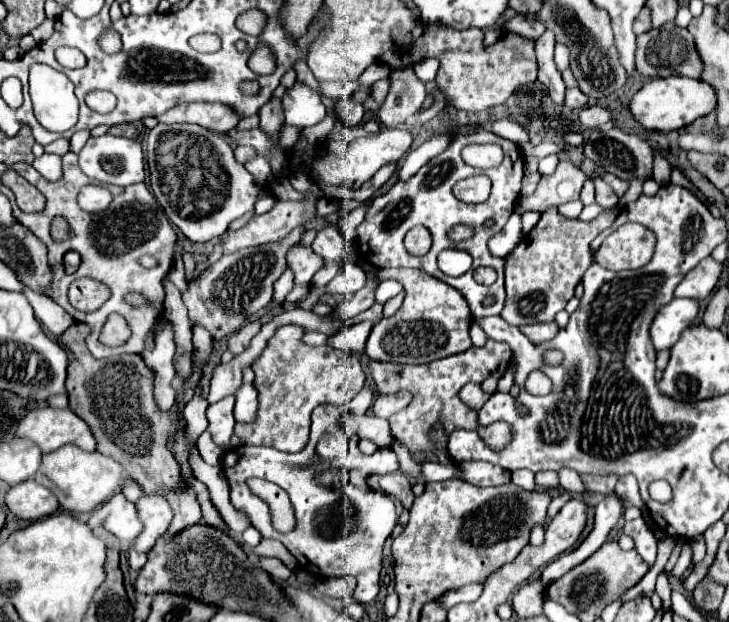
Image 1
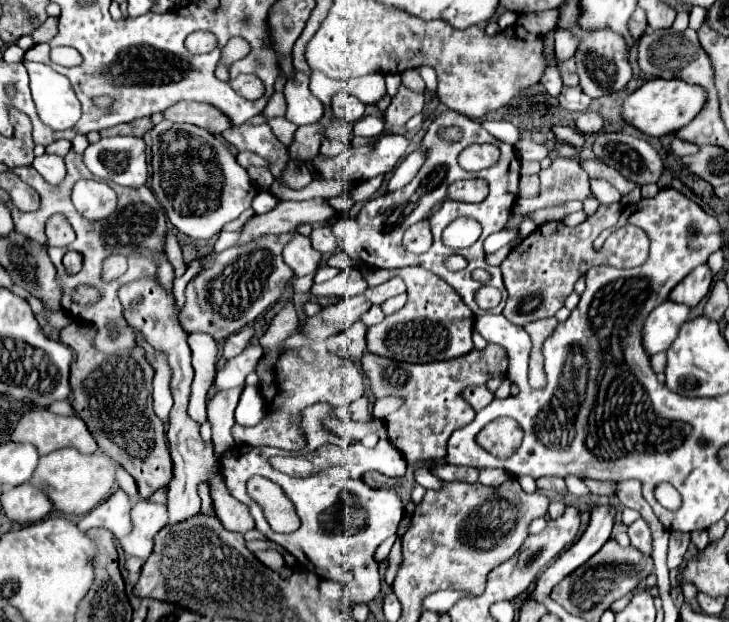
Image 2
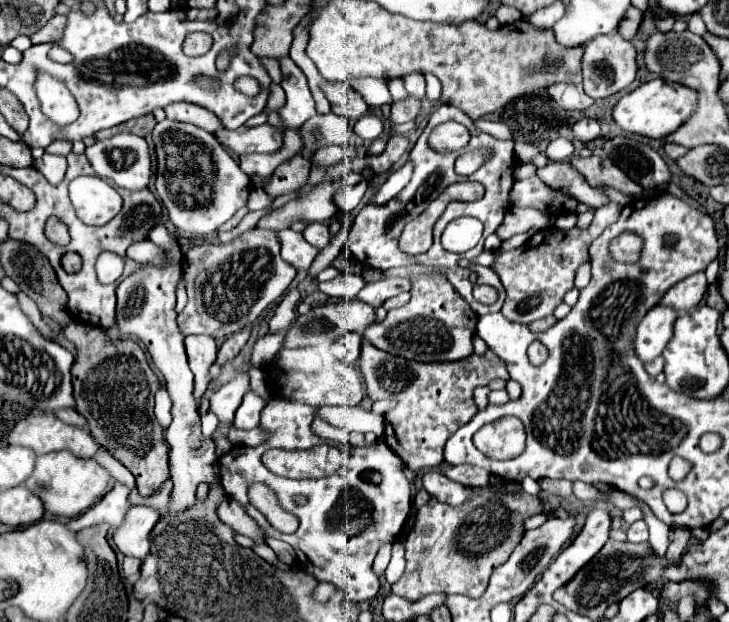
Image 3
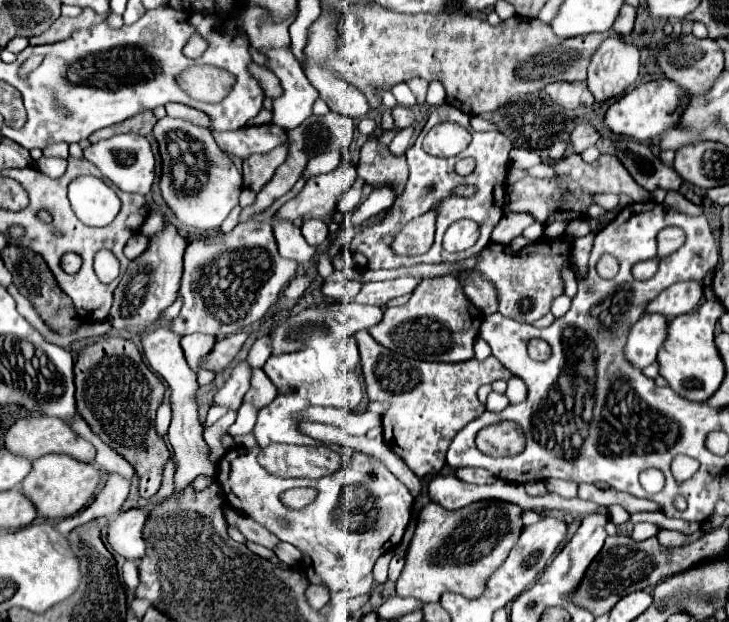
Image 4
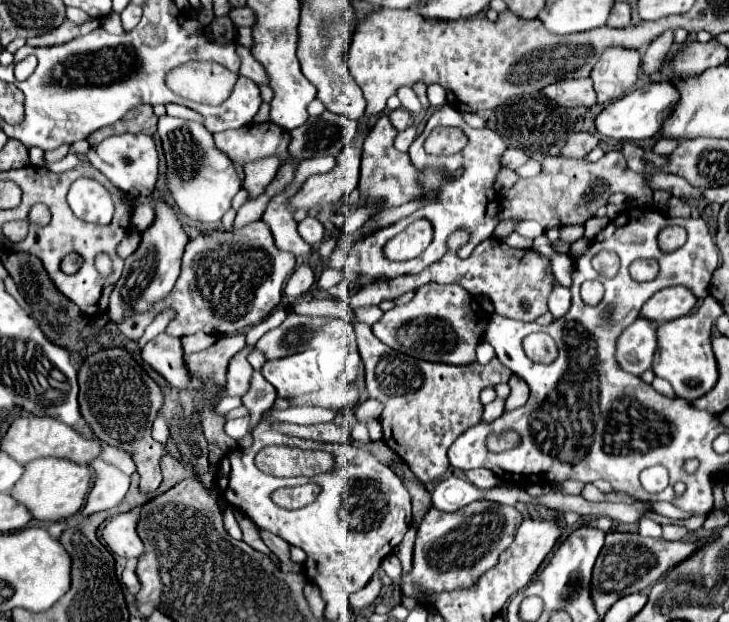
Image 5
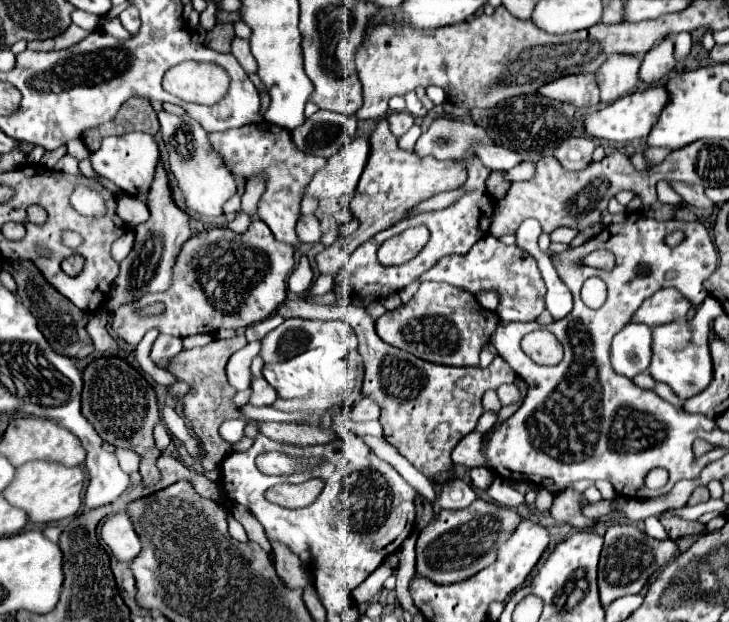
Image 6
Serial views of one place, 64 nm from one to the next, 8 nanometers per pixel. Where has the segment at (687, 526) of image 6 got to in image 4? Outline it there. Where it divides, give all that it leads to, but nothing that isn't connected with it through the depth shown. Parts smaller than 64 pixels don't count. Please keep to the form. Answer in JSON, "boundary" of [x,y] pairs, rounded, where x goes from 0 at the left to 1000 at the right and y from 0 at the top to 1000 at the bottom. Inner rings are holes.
{"boundary":[[[908,852],[908,855],[903,859],[903,868],[905,868],[905,875],[908,875],[911,881],[922,884],[922,881],[933,881],[933,878],[941,875],[941,859],[927,855],[927,852]]]}

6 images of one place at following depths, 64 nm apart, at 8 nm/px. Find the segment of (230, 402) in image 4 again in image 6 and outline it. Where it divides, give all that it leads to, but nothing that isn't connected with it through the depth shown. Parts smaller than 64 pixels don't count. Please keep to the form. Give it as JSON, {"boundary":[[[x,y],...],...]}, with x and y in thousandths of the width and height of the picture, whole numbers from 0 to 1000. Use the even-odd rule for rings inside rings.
{"boundary":[[[343,550],[335,559],[329,559],[324,569],[316,572],[310,598],[313,598],[313,614],[321,627],[343,624],[343,614],[346,614],[343,582],[354,566],[357,566],[357,550]]]}

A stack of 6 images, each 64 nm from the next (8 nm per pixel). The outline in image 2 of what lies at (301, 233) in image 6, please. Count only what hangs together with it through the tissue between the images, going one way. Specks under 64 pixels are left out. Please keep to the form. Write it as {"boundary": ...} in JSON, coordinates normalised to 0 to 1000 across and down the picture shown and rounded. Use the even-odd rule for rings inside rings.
{"boundary":[[[453,363],[431,367],[428,376],[425,376],[425,386],[428,386],[428,399],[442,405],[442,408],[458,412],[466,402],[466,386],[461,383],[461,376],[455,373]]]}

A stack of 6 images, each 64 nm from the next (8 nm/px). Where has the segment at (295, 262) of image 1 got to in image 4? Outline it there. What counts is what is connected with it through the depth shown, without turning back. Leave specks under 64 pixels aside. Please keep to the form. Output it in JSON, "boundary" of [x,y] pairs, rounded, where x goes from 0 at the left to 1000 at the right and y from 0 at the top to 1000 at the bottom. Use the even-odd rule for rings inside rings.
{"boundary":[[[379,357],[376,360],[376,379],[381,389],[381,405],[387,415],[398,415],[406,418],[409,424],[422,424],[431,418],[433,412],[433,399],[425,395],[412,367],[406,367],[403,360],[395,357]]]}

